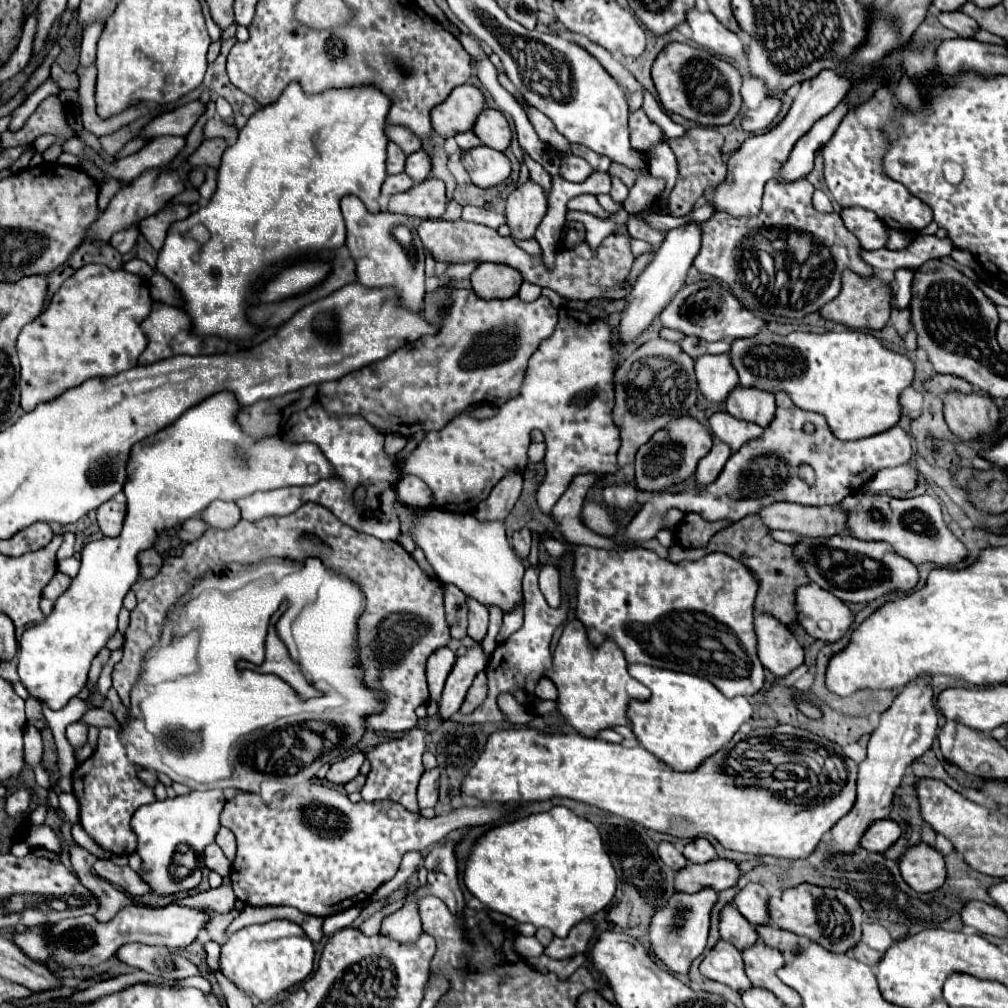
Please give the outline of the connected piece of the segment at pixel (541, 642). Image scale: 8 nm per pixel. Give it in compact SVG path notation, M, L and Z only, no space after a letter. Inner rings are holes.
M541 565L537 567L527 567L525 569L525 575L523 575L523 597L525 597L525 621L523 625L503 643L497 645L497 649L493 651L491 659L489 659L489 665L485 669L487 673L487 679L489 679L489 695L485 699L485 703L481 707L477 707L473 713L469 715L463 715L463 713L455 713L451 715L451 721L455 723L463 723L463 725L471 725L471 723L487 723L487 721L505 721L505 713L499 709L497 705L497 699L501 693L511 693L517 703L521 707L533 707L535 703L535 685L541 677L545 677L545 673L553 667L553 657L551 657L551 637L555 633L555 629L567 619L567 597L561 597L561 605L557 609L549 607L541 589L539 589L539 583L537 583L537 577L539 577L539 571L541 571Z

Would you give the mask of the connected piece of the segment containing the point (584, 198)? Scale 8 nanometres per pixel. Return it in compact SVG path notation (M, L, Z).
M579 195L579 197L573 197L568 204L568 210L585 211L585 213L591 213L591 215L597 215L597 217L607 217L609 213L597 203L595 195Z

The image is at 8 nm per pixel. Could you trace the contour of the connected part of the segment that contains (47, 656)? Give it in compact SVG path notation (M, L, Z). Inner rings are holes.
M221 391L221 393L215 393L213 397L207 397L205 401L201 401L199 405L195 405L193 409L189 409L185 415L181 415L173 425L169 425L167 429L163 429L161 433L157 433L157 437L149 437L145 441L141 441L137 447L131 449L129 453L129 461L127 461L127 481L125 481L125 487L123 487L123 493L127 497L127 515L125 515L125 523L123 523L123 529L117 537L103 537L101 541L91 541L83 547L81 551L81 569L77 573L77 577L73 577L71 581L71 587L55 601L55 607L51 611L49 617L43 619L43 623L37 623L33 627L29 627L23 635L21 635L21 641L19 641L19 677L21 677L21 683L27 687L27 691L35 697L35 699L43 699L51 709L61 709L69 703L69 699L73 699L75 695L79 695L79 691L85 687L85 679L87 679L87 673L89 673L89 667L91 667L91 661L95 659L95 655L107 645L107 641L117 633L117 615L123 607L123 597L127 595L127 591L131 589L131 585L139 579L139 553L153 547L155 545L155 539L159 537L159 533L171 529L171 527L177 527L181 523L185 523L187 519L191 517L199 517L207 505L215 499L221 499L221 501L239 501L243 497L249 497L257 491L273 491L273 489L281 489L281 487L291 487L291 485L313 485L321 479L331 479L333 477L333 465L329 463L329 459L323 457L323 451L313 445L313 443L293 443L293 441L287 441L283 435L269 435L269 437L261 437L261 439L253 439L249 433L243 431L243 427L239 425L237 421L237 415L241 411L241 405L237 403L235 395L231 391Z

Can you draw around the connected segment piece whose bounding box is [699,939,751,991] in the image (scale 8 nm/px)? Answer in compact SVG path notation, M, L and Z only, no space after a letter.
M719 939L717 945L709 951L709 955L705 955L699 969L707 979L725 983L735 991L751 987L751 981L747 979L743 969L741 951L723 939Z

